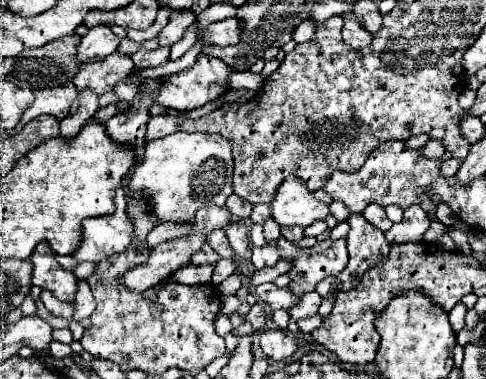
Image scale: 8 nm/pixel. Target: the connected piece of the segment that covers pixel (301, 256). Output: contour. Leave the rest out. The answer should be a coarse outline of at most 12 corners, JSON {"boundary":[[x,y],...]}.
{"boundary":[[283,236],[279,256],[293,264],[289,290],[313,292],[323,278],[347,266],[347,244],[335,240],[329,250],[307,254]]}

